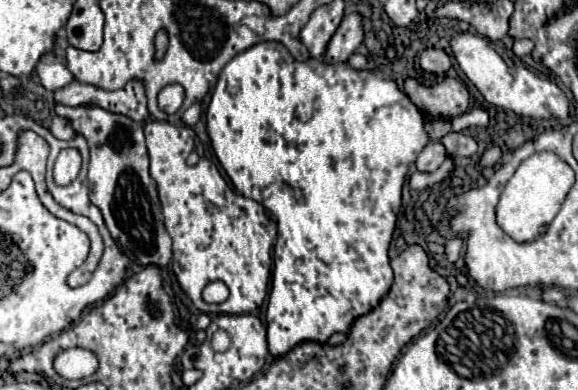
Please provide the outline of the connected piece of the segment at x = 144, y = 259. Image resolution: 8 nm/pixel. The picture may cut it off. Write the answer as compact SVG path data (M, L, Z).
M57 104L55 112L71 120L73 130L83 134L89 144L89 198L101 210L105 226L121 252L139 266L167 266L171 260L171 238L163 226L157 186L149 176L149 154L143 126L127 116L111 114L97 106L69 108Z

